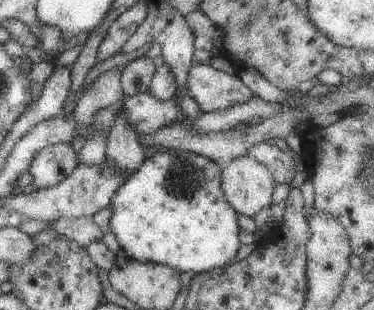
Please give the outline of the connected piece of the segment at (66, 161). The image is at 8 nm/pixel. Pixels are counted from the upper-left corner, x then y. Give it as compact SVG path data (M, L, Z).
M69 143L43 147L32 158L28 171L37 189L55 186L78 165L78 154Z

